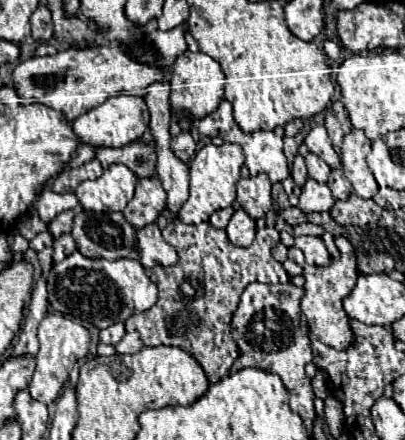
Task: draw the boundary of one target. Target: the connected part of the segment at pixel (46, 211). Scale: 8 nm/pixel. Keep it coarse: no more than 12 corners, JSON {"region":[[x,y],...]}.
{"region":[[48,187],[36,201],[40,219],[48,225],[54,215],[74,209],[74,193],[54,193]]}

